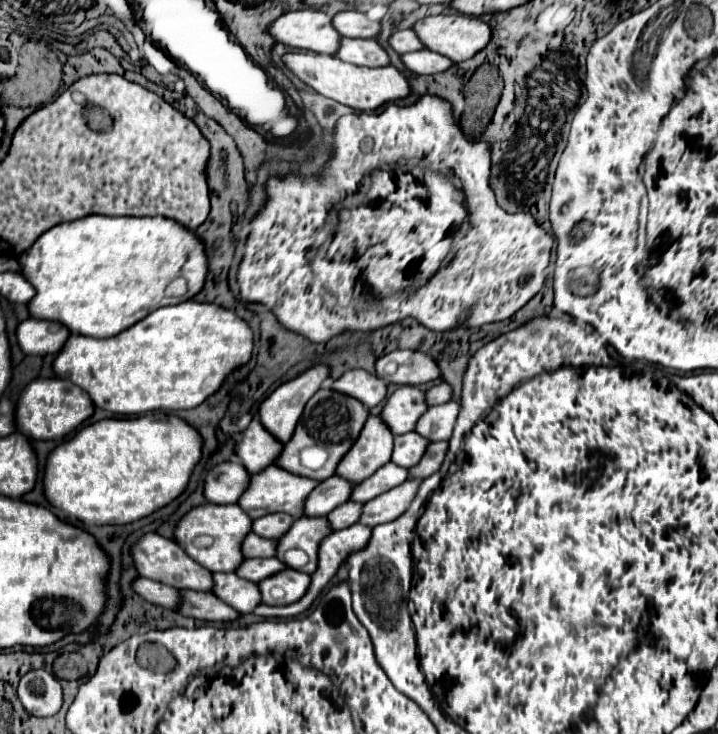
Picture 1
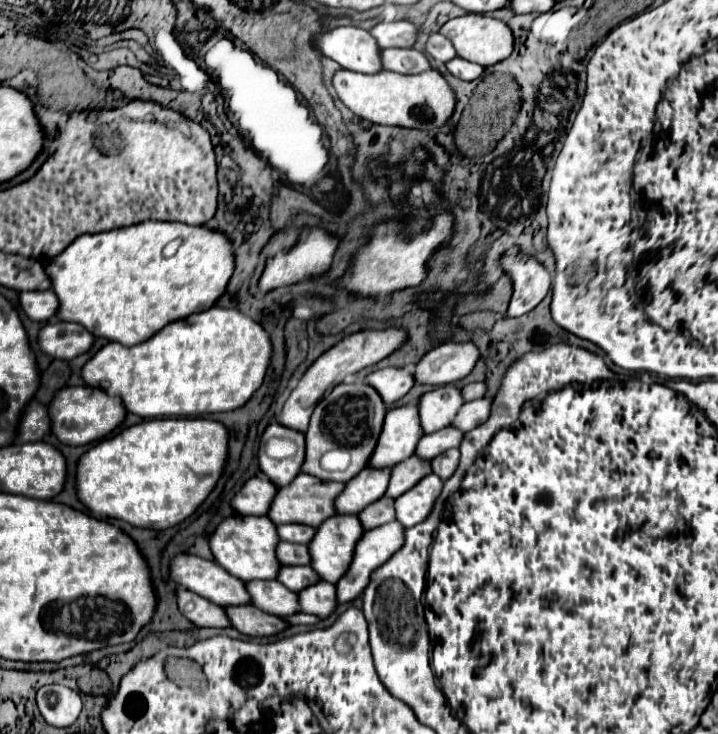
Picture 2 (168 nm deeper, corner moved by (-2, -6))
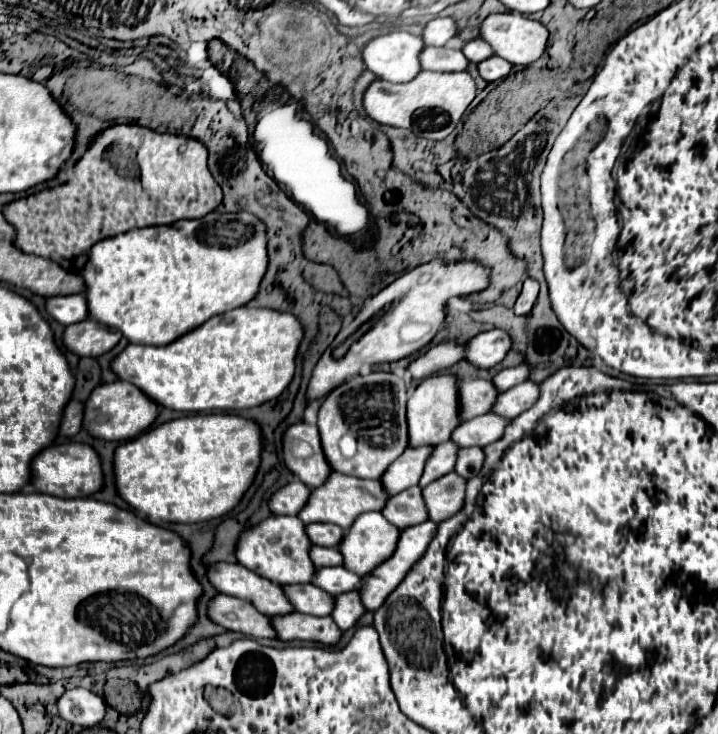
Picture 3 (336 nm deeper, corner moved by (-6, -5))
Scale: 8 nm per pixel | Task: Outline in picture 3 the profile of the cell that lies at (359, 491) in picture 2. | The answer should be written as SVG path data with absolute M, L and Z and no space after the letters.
M417 446L407 448L405 454L401 454L387 474L383 474L383 486L391 490L391 494L399 494L411 486L417 486L425 468L425 462L433 454L433 446Z

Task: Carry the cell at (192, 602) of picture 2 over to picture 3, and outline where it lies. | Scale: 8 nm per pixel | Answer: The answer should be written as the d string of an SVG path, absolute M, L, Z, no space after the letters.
M219 594L209 604L209 616L217 624L221 624L233 632L251 636L253 640L277 638L277 632L271 626L271 618L261 614L255 606L251 606L251 602L241 600L241 598Z

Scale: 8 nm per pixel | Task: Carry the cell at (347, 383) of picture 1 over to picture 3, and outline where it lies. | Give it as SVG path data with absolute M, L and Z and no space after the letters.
M447 340L447 342L441 342L437 346L431 346L423 356L413 360L409 370L411 370L411 376L417 380L427 378L439 370L451 368L453 364L463 360L463 356L465 356L465 344Z

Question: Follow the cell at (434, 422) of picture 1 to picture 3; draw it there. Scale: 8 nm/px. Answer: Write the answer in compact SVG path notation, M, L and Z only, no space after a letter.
M523 382L513 386L511 390L503 392L493 406L495 414L503 414L505 418L515 418L523 414L527 408L531 408L539 398L539 382Z

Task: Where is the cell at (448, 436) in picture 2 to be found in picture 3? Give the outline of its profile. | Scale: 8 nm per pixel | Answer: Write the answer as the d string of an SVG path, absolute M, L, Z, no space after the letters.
M483 414L463 422L451 436L451 440L459 442L459 446L487 446L503 436L503 430L511 424L511 418L499 414Z

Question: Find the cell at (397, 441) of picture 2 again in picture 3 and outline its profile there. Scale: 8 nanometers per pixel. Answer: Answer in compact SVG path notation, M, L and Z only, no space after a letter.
M439 372L425 378L407 402L407 422L411 430L411 446L437 446L451 438L455 426L461 424L459 418L459 378L451 372Z

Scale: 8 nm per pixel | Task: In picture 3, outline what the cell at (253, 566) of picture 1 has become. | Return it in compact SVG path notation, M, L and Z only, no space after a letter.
M343 566L339 568L319 568L317 576L313 578L315 586L323 586L329 594L343 594L351 590L359 590L363 584L363 576L345 570Z

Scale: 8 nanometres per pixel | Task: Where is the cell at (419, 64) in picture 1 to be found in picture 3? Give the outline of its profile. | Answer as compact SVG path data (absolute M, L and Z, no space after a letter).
M493 56L489 60L485 60L483 64L479 64L479 72L481 76L487 80L487 82L495 82L495 80L503 80L509 76L509 72L513 70L515 66L499 56Z

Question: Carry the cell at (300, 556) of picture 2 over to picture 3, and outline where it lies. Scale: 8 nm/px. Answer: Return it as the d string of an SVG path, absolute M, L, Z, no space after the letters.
M313 546L311 548L311 560L315 566L341 566L343 564L343 554L337 548L325 548L325 546Z

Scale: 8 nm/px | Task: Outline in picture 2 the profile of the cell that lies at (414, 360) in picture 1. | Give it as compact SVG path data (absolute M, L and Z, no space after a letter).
M443 343L425 353L415 363L415 383L419 385L449 385L469 375L479 359L473 343Z

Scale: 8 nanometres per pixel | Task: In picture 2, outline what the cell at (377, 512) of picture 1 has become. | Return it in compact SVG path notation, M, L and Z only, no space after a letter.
M425 475L415 487L411 487L411 491L405 491L401 497L395 499L395 519L403 527L421 523L429 515L441 487L443 481L437 475Z

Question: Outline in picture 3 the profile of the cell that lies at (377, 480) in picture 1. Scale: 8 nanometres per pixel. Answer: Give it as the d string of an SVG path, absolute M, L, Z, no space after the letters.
M453 440L437 444L435 454L431 454L431 462L427 462L427 466L425 466L425 472L423 472L423 478L421 478L419 486L425 488L433 480L453 472L455 462L457 462L457 452L459 452L459 444L455 444Z

